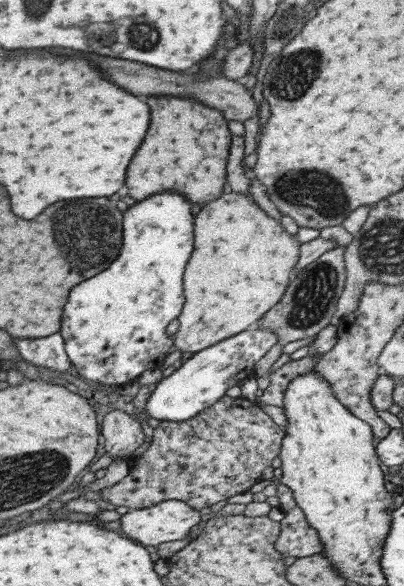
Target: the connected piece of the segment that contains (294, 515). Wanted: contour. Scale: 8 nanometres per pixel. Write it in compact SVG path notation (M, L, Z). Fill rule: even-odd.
M277 486L276 497L280 500L281 520L275 549L285 557L296 558L322 553L317 532L306 522L291 491L285 486Z

